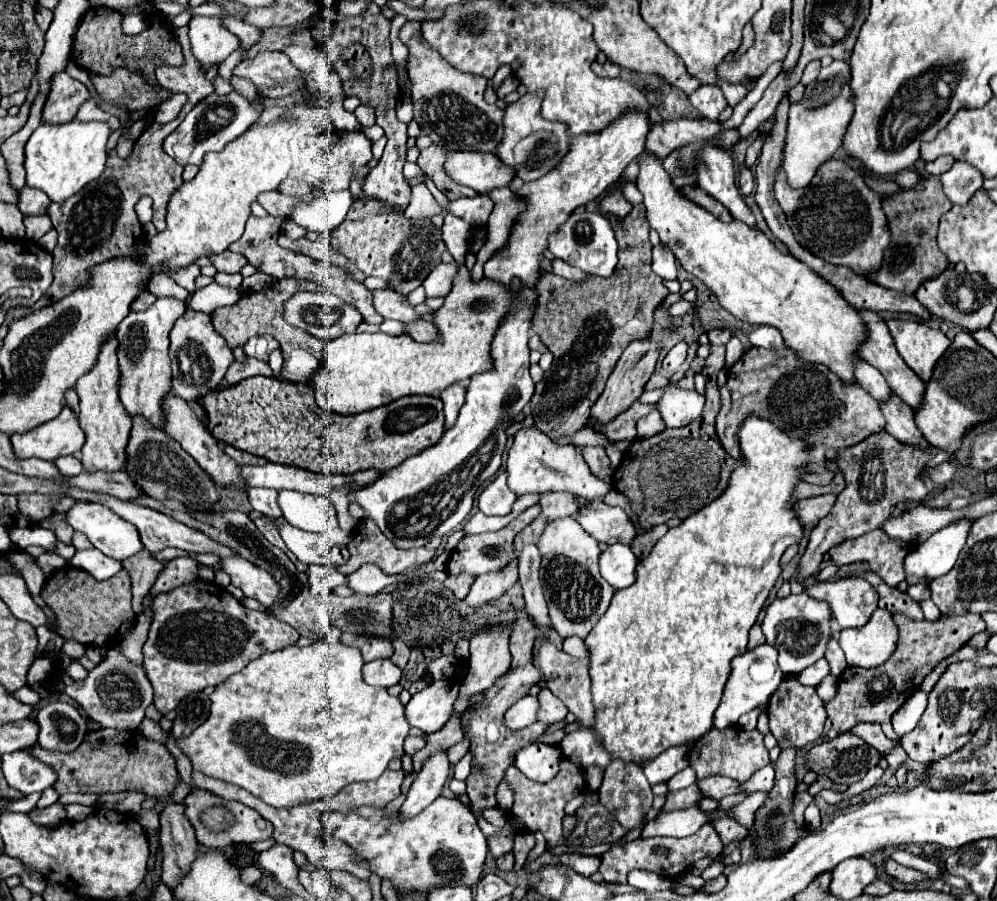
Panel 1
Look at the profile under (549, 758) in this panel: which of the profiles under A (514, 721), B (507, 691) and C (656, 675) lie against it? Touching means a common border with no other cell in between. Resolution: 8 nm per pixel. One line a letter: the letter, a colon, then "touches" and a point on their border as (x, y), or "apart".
A: apart
B: touches (518, 750)
C: touches (561, 750)

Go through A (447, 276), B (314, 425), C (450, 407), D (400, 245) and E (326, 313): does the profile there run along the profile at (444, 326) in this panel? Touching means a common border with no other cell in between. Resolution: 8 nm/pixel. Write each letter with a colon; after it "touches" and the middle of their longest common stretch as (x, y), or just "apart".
A: touches (456, 278)
B: touches (367, 409)
C: touches (447, 387)
D: touches (442, 240)
E: touches (340, 335)

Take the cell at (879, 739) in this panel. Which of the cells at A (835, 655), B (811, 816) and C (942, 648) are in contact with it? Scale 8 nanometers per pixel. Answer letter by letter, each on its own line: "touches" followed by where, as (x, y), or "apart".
A: apart
B: apart
C: touches (879, 726)

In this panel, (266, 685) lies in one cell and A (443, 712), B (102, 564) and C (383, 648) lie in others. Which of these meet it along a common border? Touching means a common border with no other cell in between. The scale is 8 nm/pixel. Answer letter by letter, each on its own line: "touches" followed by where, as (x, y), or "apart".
A: touches (406, 717)
B: apart
C: touches (359, 650)

